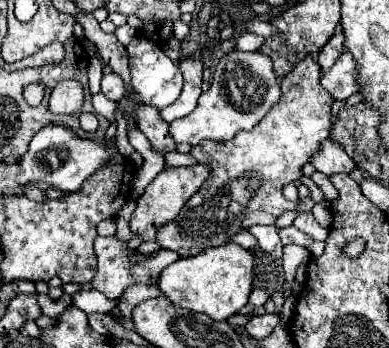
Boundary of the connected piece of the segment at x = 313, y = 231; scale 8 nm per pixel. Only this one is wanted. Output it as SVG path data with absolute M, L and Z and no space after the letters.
M299 212L297 218L295 218L295 222L293 222L293 226L299 228L301 232L309 234L313 240L325 240L327 234L329 234L329 230L325 230L325 228L319 226L319 222L313 216L313 212Z

